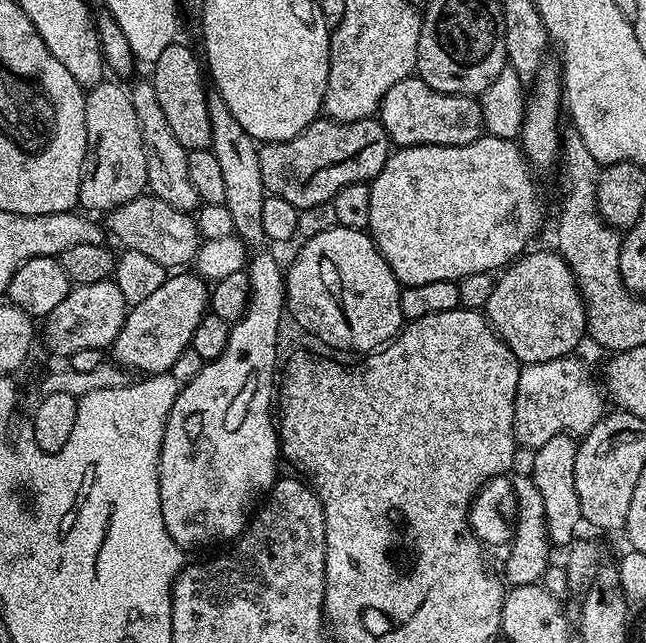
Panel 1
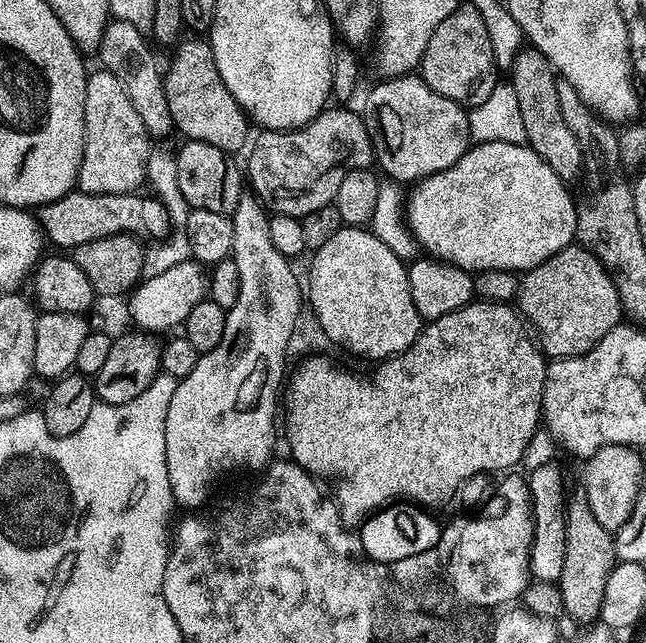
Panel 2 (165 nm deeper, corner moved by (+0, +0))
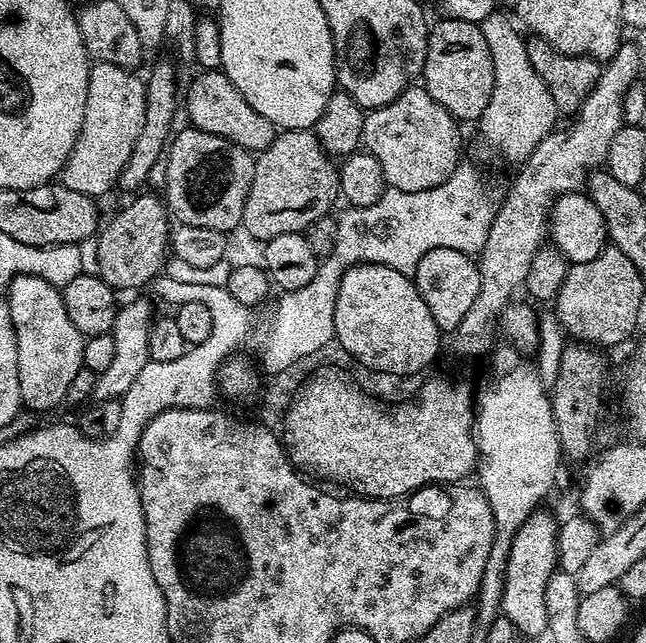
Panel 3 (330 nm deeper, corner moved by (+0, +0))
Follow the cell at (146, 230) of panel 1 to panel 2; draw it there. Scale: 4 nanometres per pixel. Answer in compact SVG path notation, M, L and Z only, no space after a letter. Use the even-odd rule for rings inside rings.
M73 190L49 204L41 204L38 219L41 233L47 243L57 244L57 249L74 250L86 242L98 238L110 238L110 234L128 232L141 238L164 238L169 233L169 220L166 210L155 198L140 196L136 192L126 194L90 194Z

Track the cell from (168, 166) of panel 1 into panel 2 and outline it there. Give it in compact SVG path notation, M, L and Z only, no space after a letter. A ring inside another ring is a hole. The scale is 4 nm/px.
M113 19L102 34L98 57L100 56L101 62L104 63L101 64L103 71L114 74L114 78L122 82L122 87L126 89L134 110L138 110L138 118L142 118L149 137L168 138L166 136L173 135L174 132L170 106L166 102L162 68L160 70L156 65L156 56L151 47L153 48L153 45L149 37L138 26L130 26L130 22Z

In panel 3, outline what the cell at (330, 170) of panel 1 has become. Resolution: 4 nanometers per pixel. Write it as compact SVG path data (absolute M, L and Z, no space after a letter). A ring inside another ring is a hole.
M284 130L255 157L254 178L250 182L250 194L246 198L242 225L262 241L278 238L278 234L304 232L318 218L333 211L332 203L340 196L340 169L337 161L320 145L315 131Z

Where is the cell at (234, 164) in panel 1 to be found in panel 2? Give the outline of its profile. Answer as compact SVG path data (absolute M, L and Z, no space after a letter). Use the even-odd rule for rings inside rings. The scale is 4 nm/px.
M245 194L240 197L240 204L232 212L231 220L233 246L230 258L238 266L238 302L227 309L222 342L218 342L214 350L201 354L194 370L178 381L174 398L170 398L170 410L166 412L166 470L170 474L172 498L177 505L182 504L188 510L203 502L208 494L208 483L215 476L232 472L235 468L260 470L273 459L276 432L278 436L278 393L286 380L284 360L289 359L288 343L294 322L298 322L302 314L301 277L299 280L295 270L288 265L291 264L289 257L278 254L270 238L270 216L264 205L255 195Z

